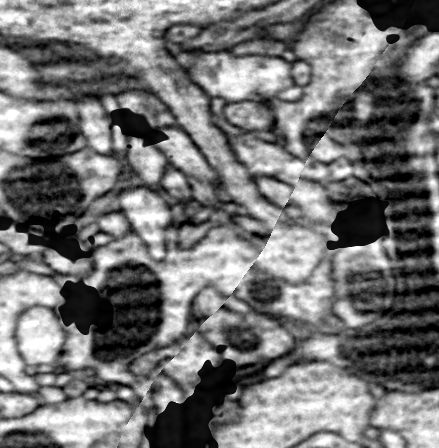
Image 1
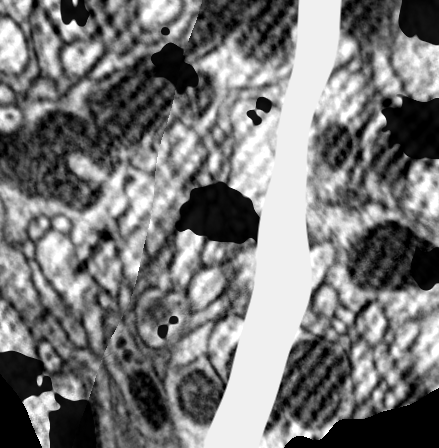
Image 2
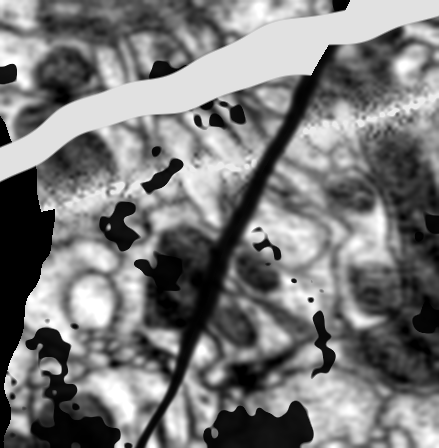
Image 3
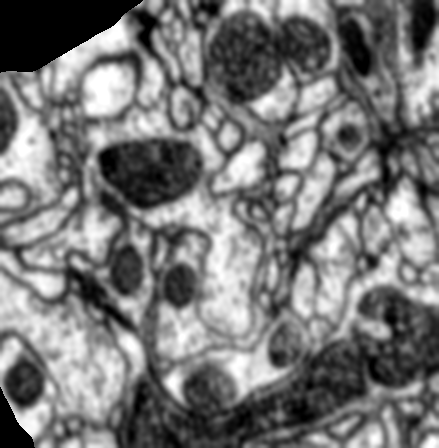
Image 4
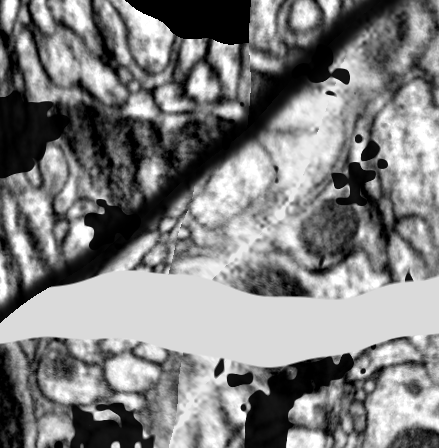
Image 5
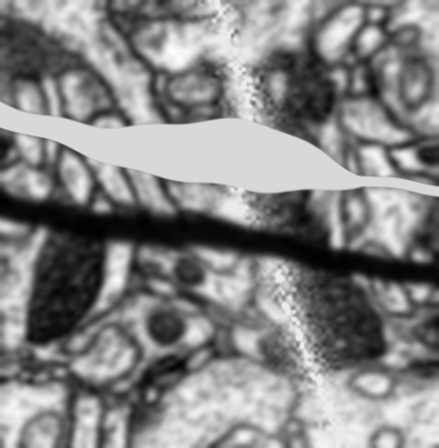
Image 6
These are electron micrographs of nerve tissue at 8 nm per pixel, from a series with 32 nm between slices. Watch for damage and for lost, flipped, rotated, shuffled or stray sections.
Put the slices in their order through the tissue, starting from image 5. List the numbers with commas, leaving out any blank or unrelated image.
5, 2, 4, 3, 1, 6

